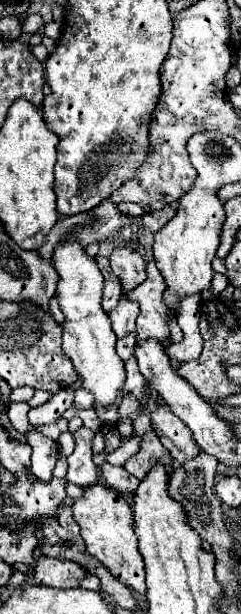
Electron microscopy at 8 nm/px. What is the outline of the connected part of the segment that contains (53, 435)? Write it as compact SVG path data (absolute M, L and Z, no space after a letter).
M61 418L59 424L53 424L53 426L51 426L51 424L49 424L49 426L31 426L31 430L37 430L37 432L41 432L43 436L49 436L51 440L57 440L57 436L67 430L67 424L69 424L69 420Z

